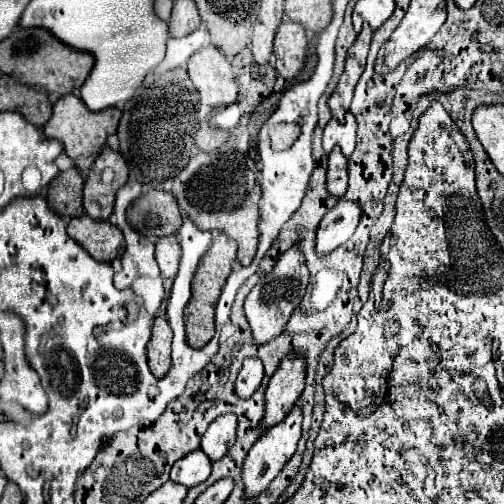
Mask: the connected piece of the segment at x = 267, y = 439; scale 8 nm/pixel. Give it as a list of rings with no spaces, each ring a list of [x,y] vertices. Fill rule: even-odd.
[[[295,403],[293,409],[287,413],[287,417],[281,423],[269,427],[257,439],[257,443],[251,447],[251,451],[245,459],[245,467],[243,467],[243,481],[245,481],[245,493],[247,493],[245,499],[259,495],[275,479],[275,475],[283,469],[283,465],[291,459],[291,455],[295,453],[297,443],[301,439],[301,421],[303,421],[303,409],[299,403]]]

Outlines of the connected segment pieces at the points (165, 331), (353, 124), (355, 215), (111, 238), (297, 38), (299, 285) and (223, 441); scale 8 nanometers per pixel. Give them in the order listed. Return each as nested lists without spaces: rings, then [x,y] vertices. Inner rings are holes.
[[[160,308],[155,316],[151,341],[147,345],[149,369],[157,377],[163,377],[171,367],[171,337],[173,337],[173,333],[165,318],[165,309]]]
[[[353,113],[345,115],[345,121],[339,123],[337,119],[331,119],[327,127],[323,129],[323,149],[329,153],[335,145],[343,149],[343,153],[349,157],[355,149],[355,137],[357,137],[357,121]]]
[[[339,199],[339,203],[325,213],[317,229],[317,253],[327,255],[339,245],[343,245],[357,229],[361,219],[361,205],[357,201]]]
[[[89,215],[71,219],[67,225],[67,235],[75,239],[95,261],[111,263],[125,251],[121,231],[109,221],[93,221]]]
[[[283,23],[275,35],[275,69],[277,73],[291,81],[305,63],[307,35],[299,23]]]
[[[293,245],[289,251],[285,251],[279,257],[273,271],[267,277],[263,277],[255,285],[255,289],[249,293],[249,297],[245,299],[245,315],[247,315],[247,321],[253,329],[255,343],[267,343],[269,339],[275,339],[277,335],[281,335],[291,313],[301,303],[307,283],[309,283],[309,269],[305,265],[305,257],[297,249],[297,245]],[[275,277],[277,277],[277,281],[275,281]]]
[[[225,413],[209,425],[201,439],[201,449],[209,455],[211,461],[221,459],[227,453],[227,449],[235,443],[235,429],[237,417],[233,413]]]

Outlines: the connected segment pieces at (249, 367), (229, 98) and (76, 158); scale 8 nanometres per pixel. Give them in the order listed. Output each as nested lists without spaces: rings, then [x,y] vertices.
[[[245,359],[243,369],[239,371],[239,377],[235,381],[235,393],[239,397],[253,395],[259,389],[263,375],[263,363],[259,359]]]
[[[213,45],[197,51],[189,59],[189,77],[201,95],[201,103],[211,109],[227,107],[239,95],[233,67]]]
[[[61,95],[57,99],[57,103],[53,105],[53,115],[47,121],[47,125],[43,127],[43,133],[45,133],[47,139],[61,141],[63,147],[65,147],[65,153],[71,157],[73,165],[81,173],[85,173],[85,171],[91,169],[91,165],[95,163],[97,155],[107,145],[107,137],[117,131],[119,119],[121,119],[121,111],[115,109],[115,107],[109,107],[105,111],[93,113],[93,111],[89,111],[85,107],[85,103],[77,95]]]

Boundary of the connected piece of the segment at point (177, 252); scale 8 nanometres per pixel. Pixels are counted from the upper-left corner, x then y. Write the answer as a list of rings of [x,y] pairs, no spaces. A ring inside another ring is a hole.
[[[175,235],[171,237],[161,237],[157,241],[157,251],[155,251],[159,269],[161,269],[161,277],[165,283],[165,289],[171,289],[173,279],[177,275],[179,269],[179,259],[181,259],[181,247],[175,239]]]

